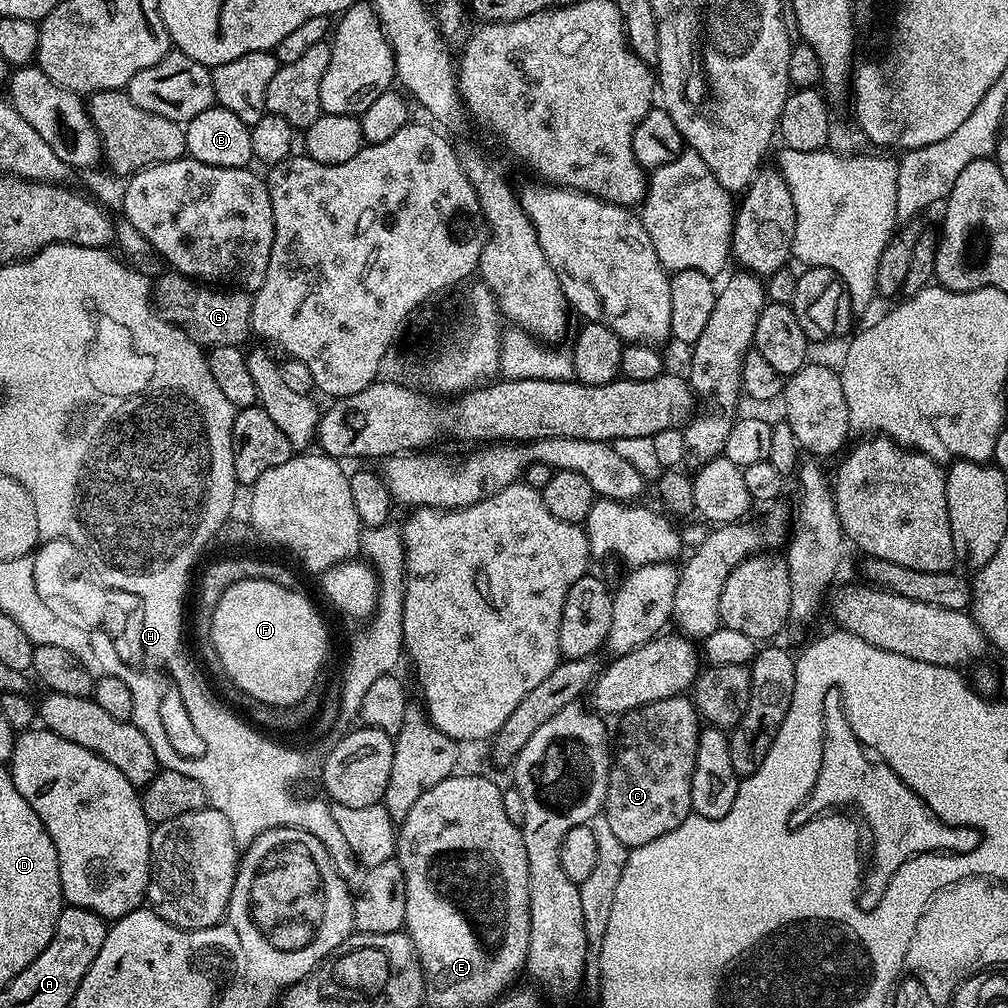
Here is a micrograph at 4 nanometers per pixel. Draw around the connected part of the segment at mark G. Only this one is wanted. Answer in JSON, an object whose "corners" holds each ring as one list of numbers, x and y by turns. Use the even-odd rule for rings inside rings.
{"corners":[[168,270,165,276,154,280,154,304,162,313,163,319,170,324,181,328,190,339,200,345,201,349,211,350,218,346,240,346,243,340,250,336,250,325,252,323,252,296,244,290,224,290,219,292,219,287,205,286,195,279,180,275,175,270]]}

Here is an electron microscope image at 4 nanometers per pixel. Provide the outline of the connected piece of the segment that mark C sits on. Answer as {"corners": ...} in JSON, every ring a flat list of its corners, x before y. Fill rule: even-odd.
{"corners":[[681,694,635,708,623,717,622,723,624,737,620,740,620,749,617,752,615,749,614,763,608,773,608,793,602,815,609,820,618,841,631,850,640,848,646,842,654,842,654,838,662,838,662,834,670,834,670,830,682,826,686,817,693,815,690,786,702,720,695,703,687,695]]}

